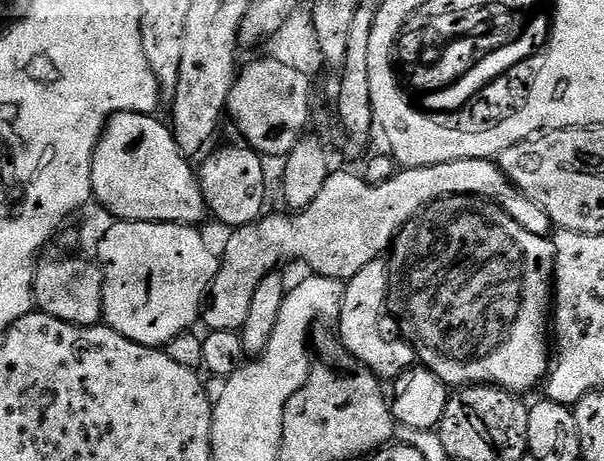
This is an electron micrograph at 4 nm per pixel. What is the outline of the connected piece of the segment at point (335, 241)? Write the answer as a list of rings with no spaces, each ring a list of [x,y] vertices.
[[[460,158],[456,162],[440,162],[436,166],[402,168],[392,178],[379,184],[367,184],[361,175],[331,171],[328,182],[303,212],[286,216],[263,215],[261,220],[229,233],[226,245],[220,248],[220,263],[216,278],[210,284],[200,317],[211,332],[232,330],[237,332],[248,319],[252,294],[264,282],[268,273],[281,269],[289,260],[303,260],[316,276],[350,280],[368,262],[389,253],[398,231],[408,221],[416,219],[430,204],[444,196],[478,196],[490,200],[504,210],[524,230],[549,237],[556,226],[539,204],[532,202],[502,173],[497,159]]]

